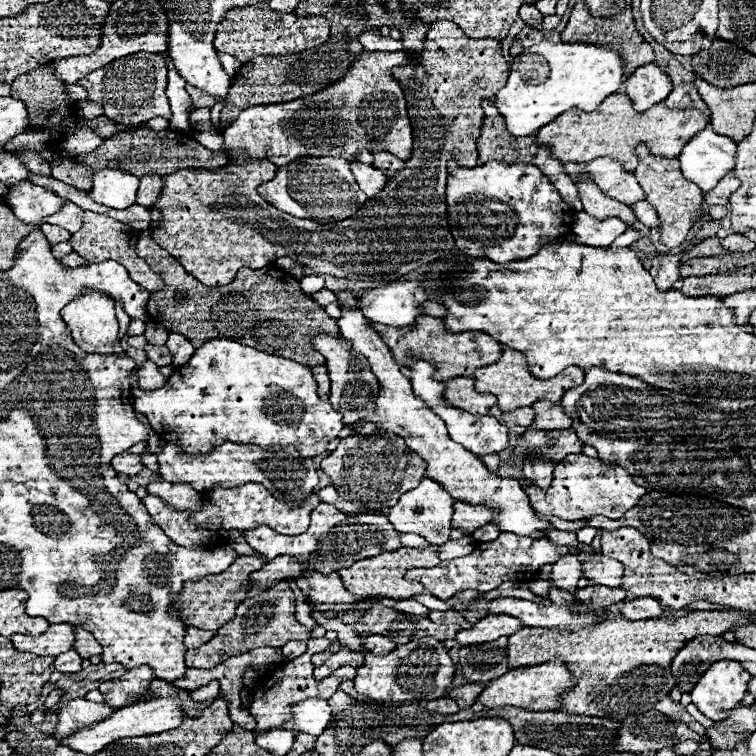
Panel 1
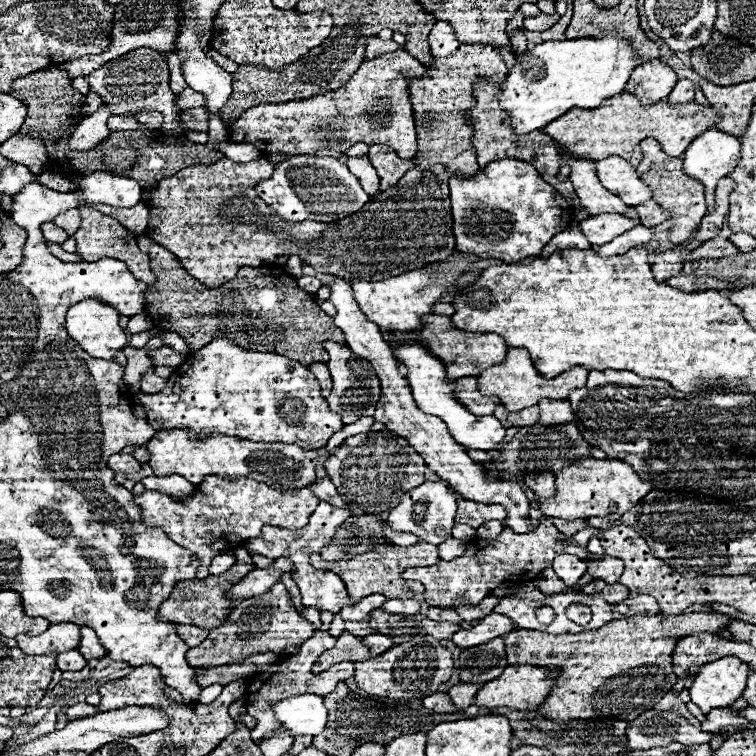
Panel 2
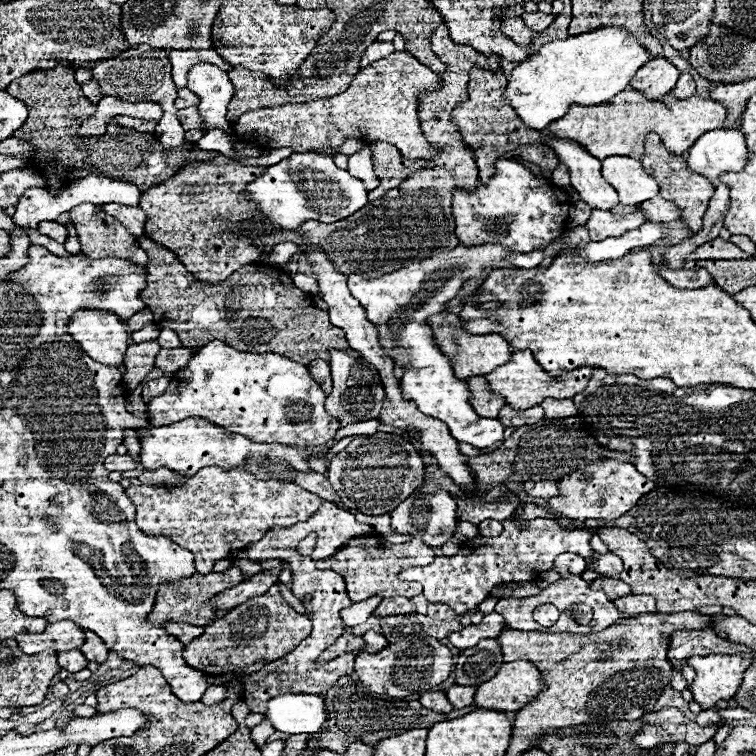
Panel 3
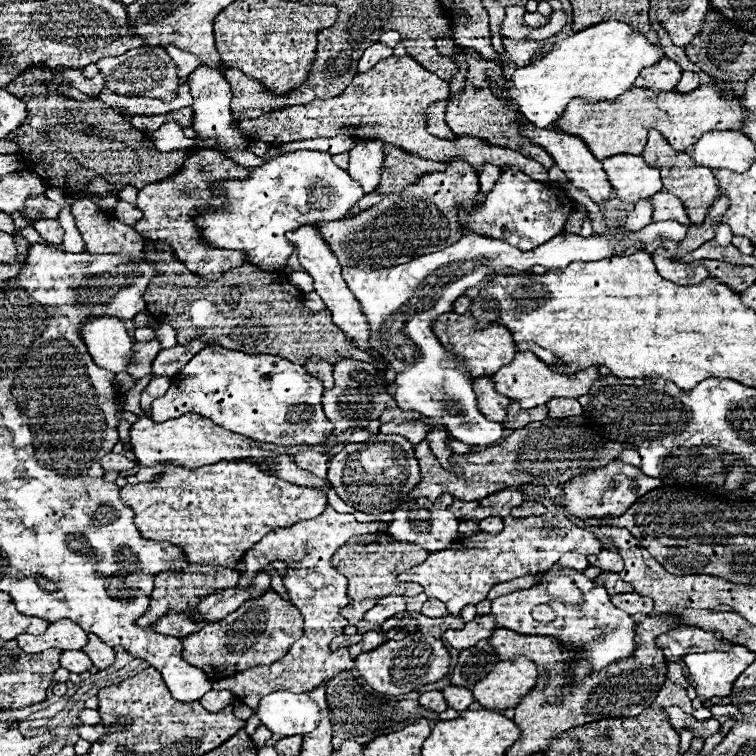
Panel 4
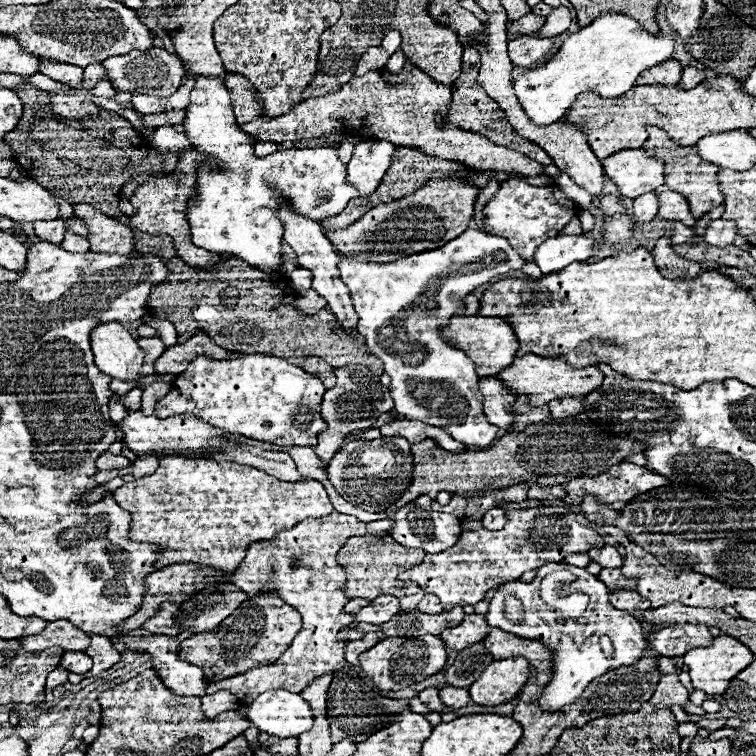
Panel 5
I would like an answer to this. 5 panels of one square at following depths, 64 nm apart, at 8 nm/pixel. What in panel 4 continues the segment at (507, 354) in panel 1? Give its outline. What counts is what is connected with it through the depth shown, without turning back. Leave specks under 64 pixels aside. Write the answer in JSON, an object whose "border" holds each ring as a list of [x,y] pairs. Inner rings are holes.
{"border":[[[516,352],[514,360],[508,366],[502,366],[496,374],[490,376],[490,380],[496,386],[496,392],[504,394],[506,398],[510,398],[514,402],[520,402],[520,408],[524,408],[524,410],[542,406],[550,398],[578,398],[582,394],[588,394],[592,382],[598,380],[598,378],[600,378],[600,374],[598,374],[598,368],[596,366],[588,366],[588,368],[578,370],[574,374],[558,374],[558,372],[552,372],[532,352]]]}

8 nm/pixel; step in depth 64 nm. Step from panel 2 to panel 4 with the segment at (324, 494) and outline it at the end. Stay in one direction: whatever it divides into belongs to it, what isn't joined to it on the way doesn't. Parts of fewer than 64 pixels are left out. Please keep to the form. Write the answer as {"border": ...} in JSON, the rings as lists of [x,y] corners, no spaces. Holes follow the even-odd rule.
{"border":[[[282,454],[282,456],[276,458],[276,472],[274,472],[274,476],[282,478],[282,480],[286,480],[286,482],[294,482],[294,484],[298,484],[298,486],[318,488],[318,490],[322,490],[324,494],[328,494],[328,490],[330,490],[330,482],[328,482],[328,480],[318,478],[318,476],[314,476],[312,472],[298,468],[288,454]]]}

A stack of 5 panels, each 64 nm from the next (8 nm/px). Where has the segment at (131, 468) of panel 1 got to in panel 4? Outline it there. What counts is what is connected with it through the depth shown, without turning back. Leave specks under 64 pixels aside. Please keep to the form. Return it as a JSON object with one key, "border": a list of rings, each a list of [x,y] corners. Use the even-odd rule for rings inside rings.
{"border":[[[114,452],[106,454],[106,456],[100,460],[100,464],[102,464],[102,468],[104,468],[104,470],[116,470],[116,472],[130,470],[130,468],[134,468],[134,466],[136,466],[136,462],[128,460],[128,458],[126,458],[126,456],[122,456],[122,454],[114,454]]]}

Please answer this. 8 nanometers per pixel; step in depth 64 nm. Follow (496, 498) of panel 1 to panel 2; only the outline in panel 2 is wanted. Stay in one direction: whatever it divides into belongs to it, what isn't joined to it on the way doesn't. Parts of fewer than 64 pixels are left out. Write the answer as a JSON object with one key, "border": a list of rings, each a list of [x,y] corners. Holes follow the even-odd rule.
{"border":[[[336,278],[336,282],[330,286],[330,302],[336,306],[338,314],[334,316],[334,324],[344,332],[346,336],[346,344],[352,348],[354,354],[366,358],[372,368],[376,370],[376,376],[380,378],[380,388],[382,388],[382,398],[378,402],[374,420],[382,422],[388,430],[396,432],[398,436],[406,438],[410,442],[410,446],[426,460],[428,468],[442,480],[446,482],[458,496],[462,498],[472,498],[474,502],[494,502],[504,506],[506,510],[506,518],[502,520],[504,526],[512,528],[516,534],[528,534],[530,530],[534,530],[534,526],[538,526],[540,520],[532,520],[530,518],[530,500],[526,498],[524,490],[520,488],[520,484],[512,482],[512,480],[488,480],[486,478],[486,470],[468,456],[466,448],[456,444],[454,438],[448,434],[446,424],[440,418],[434,418],[432,414],[426,414],[418,408],[416,400],[412,398],[408,380],[404,376],[400,376],[398,372],[398,362],[392,356],[390,346],[382,340],[382,334],[378,330],[378,326],[374,322],[370,322],[358,308],[352,288],[346,280]],[[598,556],[598,562],[588,562],[588,574],[592,578],[616,584],[624,572],[624,562],[610,556]]]}

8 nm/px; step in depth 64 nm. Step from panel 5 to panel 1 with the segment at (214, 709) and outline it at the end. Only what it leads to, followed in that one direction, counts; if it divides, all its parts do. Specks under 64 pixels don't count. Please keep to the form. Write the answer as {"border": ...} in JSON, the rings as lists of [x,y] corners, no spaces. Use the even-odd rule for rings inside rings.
{"border":[[[212,680],[200,688],[194,688],[194,690],[186,690],[186,692],[192,702],[204,702],[208,698],[216,698],[216,680]]]}

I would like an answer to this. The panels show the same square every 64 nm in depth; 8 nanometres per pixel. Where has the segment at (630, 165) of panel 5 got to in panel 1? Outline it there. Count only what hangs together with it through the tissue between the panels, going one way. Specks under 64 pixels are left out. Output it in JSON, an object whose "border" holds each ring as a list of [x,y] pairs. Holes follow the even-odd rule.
{"border":[[[598,158],[592,162],[582,162],[582,164],[564,164],[566,174],[574,182],[578,182],[580,174],[588,174],[594,184],[608,196],[614,198],[626,206],[632,206],[634,202],[644,200],[644,192],[640,184],[636,182],[632,172],[626,172],[620,162],[610,160],[610,158]]]}

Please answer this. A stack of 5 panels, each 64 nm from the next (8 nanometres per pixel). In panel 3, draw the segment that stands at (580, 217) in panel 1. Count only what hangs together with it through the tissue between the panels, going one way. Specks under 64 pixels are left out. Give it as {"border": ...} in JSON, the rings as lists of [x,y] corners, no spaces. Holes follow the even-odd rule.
{"border":[[[592,210],[592,216],[588,218],[588,222],[584,224],[588,228],[590,240],[598,242],[604,238],[614,238],[614,236],[622,236],[626,230],[634,230],[638,226],[642,226],[644,214],[638,210],[634,214],[612,214],[612,212],[604,212],[604,210]]]}

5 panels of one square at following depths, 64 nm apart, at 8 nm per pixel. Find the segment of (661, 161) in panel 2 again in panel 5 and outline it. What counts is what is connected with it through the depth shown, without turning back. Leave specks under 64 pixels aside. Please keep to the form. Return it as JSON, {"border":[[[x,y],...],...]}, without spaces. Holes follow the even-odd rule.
{"border":[[[652,128],[648,130],[648,140],[644,142],[644,148],[648,152],[648,156],[656,156],[664,162],[664,180],[666,186],[678,194],[682,194],[688,200],[690,212],[694,218],[702,218],[706,212],[710,212],[714,206],[720,206],[724,202],[724,194],[718,188],[718,166],[710,164],[710,162],[702,162],[702,158],[698,156],[696,146],[690,148],[682,148],[676,146],[664,130],[660,128]]]}

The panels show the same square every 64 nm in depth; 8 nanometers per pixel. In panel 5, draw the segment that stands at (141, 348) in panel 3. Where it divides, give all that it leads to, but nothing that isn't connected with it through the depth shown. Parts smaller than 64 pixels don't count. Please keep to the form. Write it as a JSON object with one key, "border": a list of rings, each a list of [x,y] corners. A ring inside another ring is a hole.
{"border":[[[158,336],[138,338],[138,346],[142,346],[142,350],[144,350],[144,366],[152,366],[156,362],[156,358],[160,358],[162,352],[166,350],[166,346],[162,344],[162,340]]]}

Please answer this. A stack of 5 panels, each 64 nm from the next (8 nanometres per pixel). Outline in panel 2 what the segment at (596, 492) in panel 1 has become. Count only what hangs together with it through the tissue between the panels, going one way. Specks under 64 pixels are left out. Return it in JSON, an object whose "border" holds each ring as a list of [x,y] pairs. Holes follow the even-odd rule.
{"border":[[[578,458],[574,464],[564,466],[556,472],[556,494],[550,498],[536,498],[538,510],[544,516],[554,516],[562,520],[600,516],[608,520],[618,520],[652,490],[652,486],[640,480],[638,474],[630,468],[630,464],[622,460],[590,458],[590,466],[586,462],[588,458]]]}

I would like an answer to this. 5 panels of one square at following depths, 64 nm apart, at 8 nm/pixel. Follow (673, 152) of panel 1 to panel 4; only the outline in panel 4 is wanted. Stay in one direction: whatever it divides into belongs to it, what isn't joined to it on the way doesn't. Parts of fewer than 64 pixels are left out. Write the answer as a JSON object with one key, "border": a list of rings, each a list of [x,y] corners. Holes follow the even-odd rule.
{"border":[[[712,82],[708,86],[696,88],[690,94],[678,94],[674,90],[672,92],[654,92],[648,88],[630,88],[630,90],[626,90],[626,94],[622,94],[610,102],[582,102],[580,98],[574,98],[574,102],[570,102],[566,112],[562,114],[562,118],[558,118],[558,122],[554,122],[554,128],[582,138],[584,144],[590,148],[590,152],[598,160],[604,160],[604,158],[610,158],[616,154],[642,154],[642,150],[646,146],[646,132],[650,128],[658,130],[676,152],[688,152],[694,146],[694,142],[698,142],[698,138],[710,130],[738,130],[742,126],[744,106],[740,100],[724,100],[722,98],[724,88],[726,88],[724,82]]]}

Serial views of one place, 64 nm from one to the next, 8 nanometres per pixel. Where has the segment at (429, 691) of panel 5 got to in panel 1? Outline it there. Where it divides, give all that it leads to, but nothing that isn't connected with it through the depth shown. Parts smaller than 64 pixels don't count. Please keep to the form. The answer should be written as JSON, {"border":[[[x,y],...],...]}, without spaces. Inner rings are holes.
{"border":[[[438,698],[438,700],[430,700],[428,702],[428,710],[438,710],[440,714],[456,714],[460,708],[450,698]]]}

